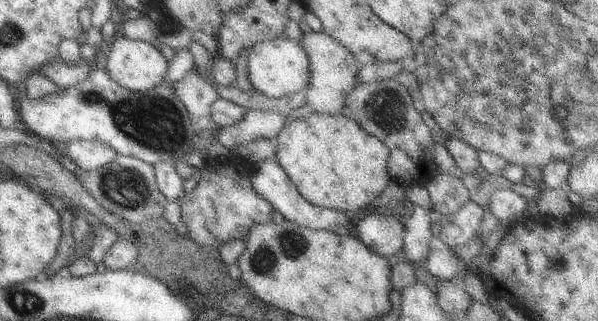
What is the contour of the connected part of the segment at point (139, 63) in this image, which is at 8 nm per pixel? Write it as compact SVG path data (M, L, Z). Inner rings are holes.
M116 36L108 45L106 53L106 71L115 83L121 87L134 91L147 93L157 86L165 84L165 75L167 74L166 55L161 53L155 45L147 43L145 40L132 40L122 36Z

